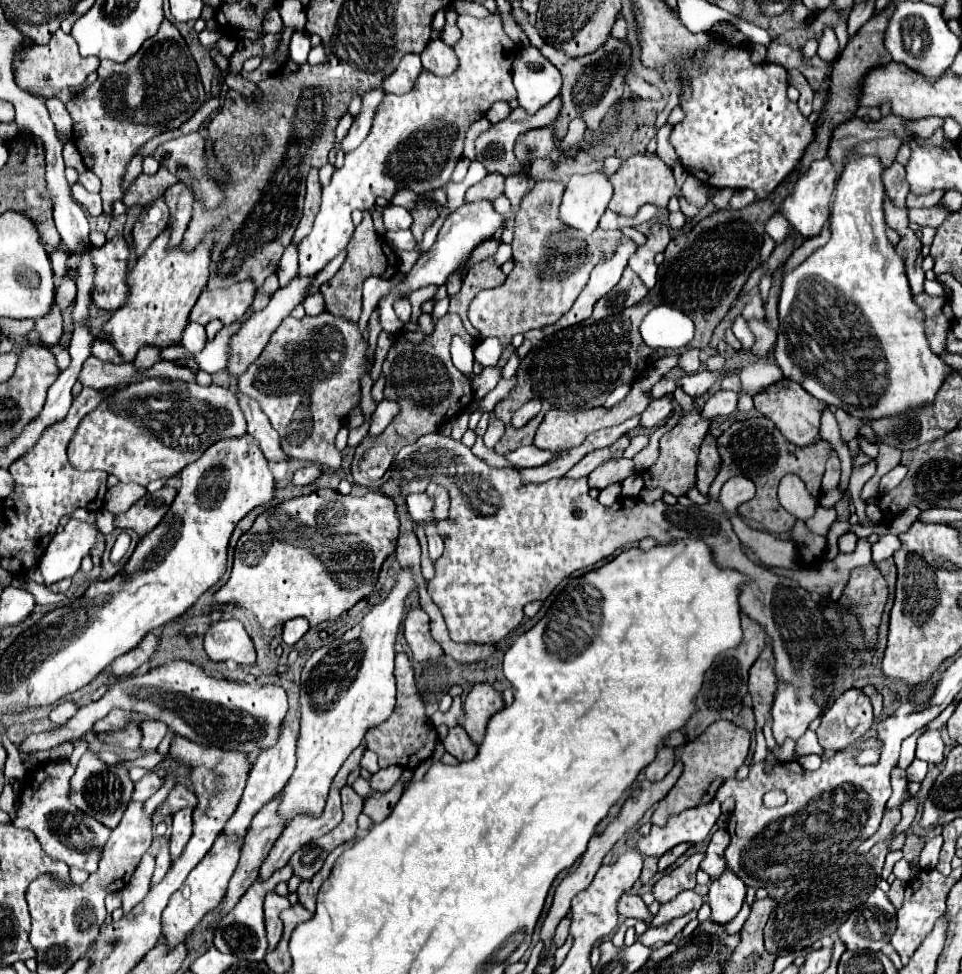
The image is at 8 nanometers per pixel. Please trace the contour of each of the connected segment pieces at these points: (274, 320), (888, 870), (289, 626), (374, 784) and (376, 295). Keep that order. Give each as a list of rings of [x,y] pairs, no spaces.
[[[313,275],[313,277],[295,277],[287,287],[281,287],[281,289],[277,289],[277,291],[273,293],[273,297],[271,297],[271,301],[269,301],[269,305],[267,305],[265,309],[251,313],[249,319],[241,323],[241,329],[231,337],[231,359],[229,359],[229,365],[227,365],[227,371],[229,371],[231,375],[235,375],[235,377],[241,375],[241,373],[249,367],[249,363],[253,363],[253,361],[259,357],[259,353],[261,353],[263,347],[267,345],[271,333],[281,325],[281,321],[283,321],[297,305],[301,305],[301,303],[305,301],[305,297],[309,295],[309,287],[311,287],[311,283],[315,281],[315,277],[317,277],[317,275]]]
[[[901,850],[889,852],[885,859],[885,863],[881,873],[881,878],[886,880],[888,876],[892,873],[895,863],[897,863],[902,858],[903,858],[903,852]]]
[[[297,617],[297,619],[289,619],[285,625],[283,625],[283,641],[287,645],[293,645],[297,643],[309,629],[309,623],[303,619],[303,617]]]
[[[391,765],[391,767],[385,767],[385,769],[379,769],[373,777],[371,777],[371,789],[373,791],[389,791],[397,779],[401,777],[403,769],[401,765]]]
[[[369,277],[365,281],[365,285],[363,285],[363,313],[359,317],[359,331],[361,333],[367,329],[367,321],[369,321],[371,313],[373,313],[373,309],[377,307],[379,299],[389,293],[389,289],[393,287],[395,281],[397,279],[385,281],[385,279],[379,279],[379,277]]]

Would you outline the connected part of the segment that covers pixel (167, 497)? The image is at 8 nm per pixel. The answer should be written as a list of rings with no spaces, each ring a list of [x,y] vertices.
[[[169,485],[155,493],[147,493],[135,505],[131,505],[129,511],[117,515],[115,525],[121,529],[133,529],[139,537],[145,537],[161,523],[171,503],[175,501],[175,495],[177,495],[177,489]]]

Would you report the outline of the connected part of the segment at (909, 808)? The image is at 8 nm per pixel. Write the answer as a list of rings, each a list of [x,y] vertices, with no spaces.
[[[917,797],[911,798],[903,804],[901,808],[902,819],[895,828],[896,834],[905,831],[911,825],[917,814],[919,804],[921,804],[921,800]]]

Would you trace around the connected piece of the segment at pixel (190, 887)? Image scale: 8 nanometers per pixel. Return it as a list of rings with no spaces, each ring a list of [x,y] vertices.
[[[221,833],[217,837],[217,841],[213,843],[213,847],[209,849],[209,853],[203,857],[201,865],[197,865],[189,873],[189,877],[185,879],[181,889],[177,889],[171,895],[169,905],[163,911],[163,937],[165,937],[169,947],[171,945],[175,947],[177,941],[181,943],[197,927],[197,923],[203,919],[203,915],[207,911],[215,909],[223,901],[227,885],[229,885],[229,879],[231,879],[231,875],[233,875],[233,871],[237,867],[239,855],[241,855],[241,845],[243,845],[243,839],[241,841],[229,841],[225,837],[225,833]]]

